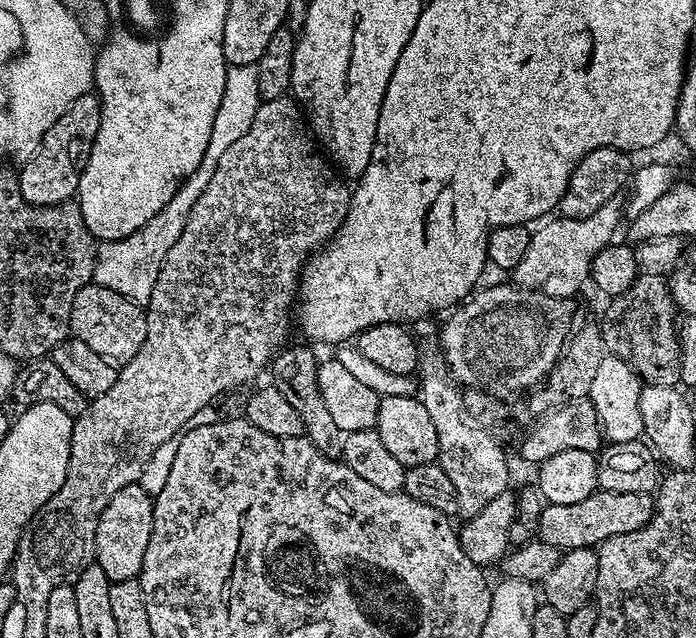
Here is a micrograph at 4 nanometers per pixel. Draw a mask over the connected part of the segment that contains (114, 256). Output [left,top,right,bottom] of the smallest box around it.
[93,186,199,306]

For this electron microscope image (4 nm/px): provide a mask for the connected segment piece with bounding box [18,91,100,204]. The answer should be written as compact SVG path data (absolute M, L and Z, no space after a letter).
M95 91L82 94L46 130L38 150L29 160L23 161L19 169L20 193L22 198L31 204L63 204L71 201L80 191L80 175L84 173L86 162L90 158L90 150L94 146L94 138L100 125L100 97Z

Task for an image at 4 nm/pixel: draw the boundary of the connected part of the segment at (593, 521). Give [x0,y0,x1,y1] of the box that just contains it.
[539,490,654,550]

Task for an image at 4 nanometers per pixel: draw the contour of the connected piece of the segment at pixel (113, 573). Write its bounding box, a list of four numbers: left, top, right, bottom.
[95,482,152,582]

